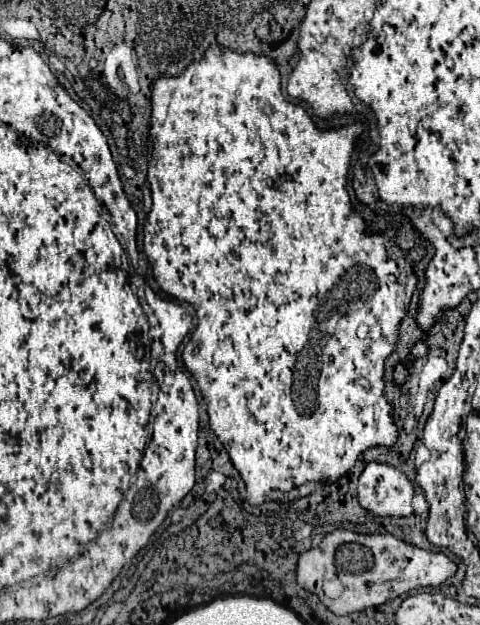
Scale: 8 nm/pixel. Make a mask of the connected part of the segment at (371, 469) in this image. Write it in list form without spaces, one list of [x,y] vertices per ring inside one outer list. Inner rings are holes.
[[[370,462],[358,479],[358,503],[374,515],[412,515],[412,497],[410,479],[392,465]]]

